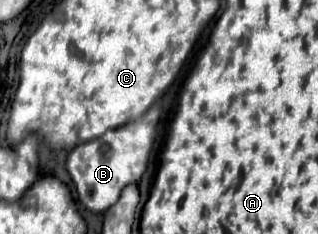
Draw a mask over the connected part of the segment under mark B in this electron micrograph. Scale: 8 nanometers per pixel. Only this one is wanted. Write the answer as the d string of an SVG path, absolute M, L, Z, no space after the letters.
M155 101L143 115L139 115L139 119L133 119L123 127L115 127L107 131L103 137L99 137L99 141L79 145L75 147L73 155L67 155L65 167L77 187L77 197L83 207L95 213L103 213L119 199L119 193L125 185L137 183L141 179L141 175L147 169L147 159L155 141L159 113L161 101Z

